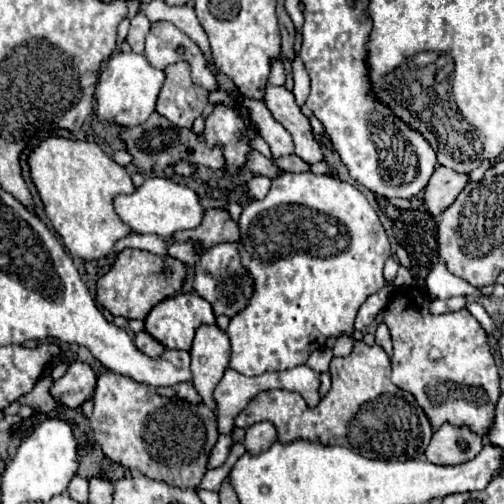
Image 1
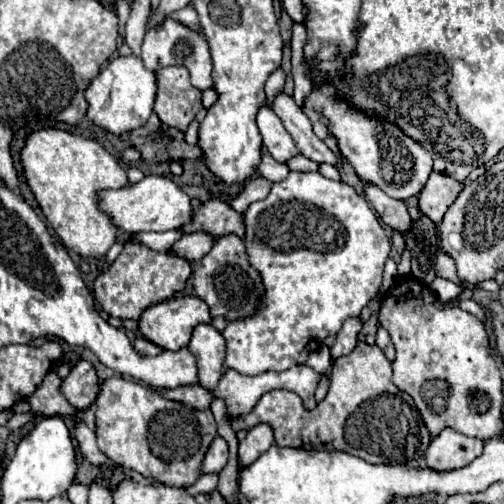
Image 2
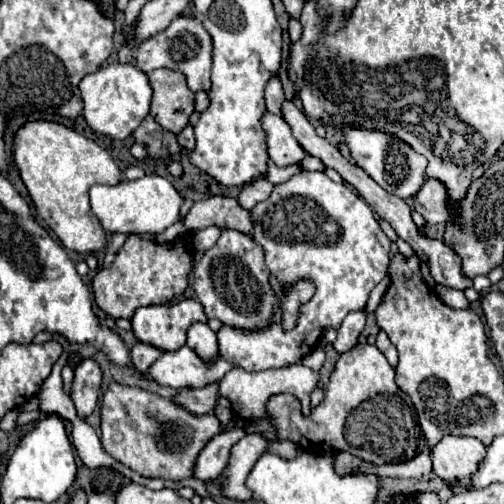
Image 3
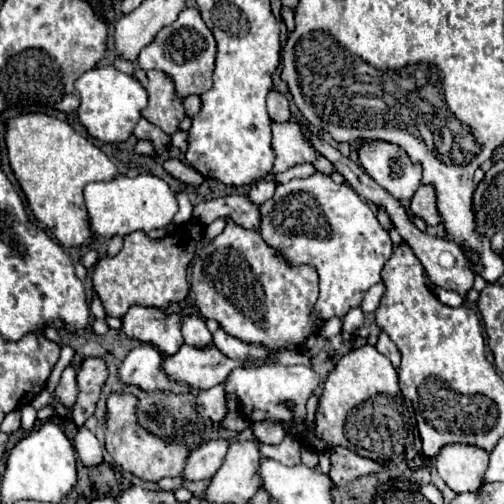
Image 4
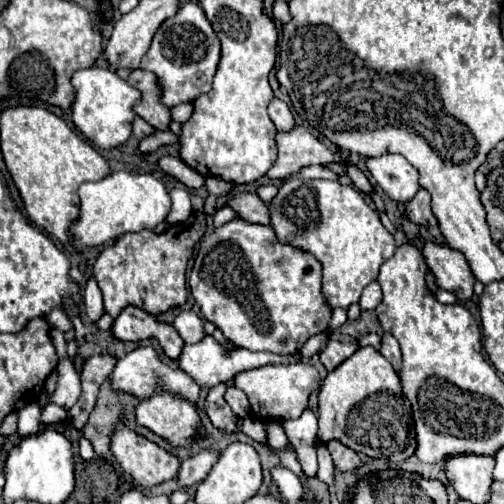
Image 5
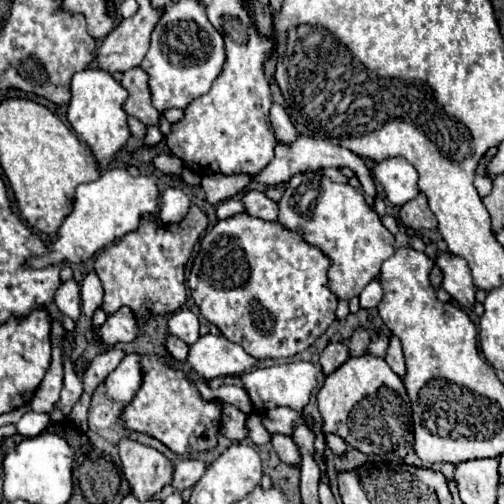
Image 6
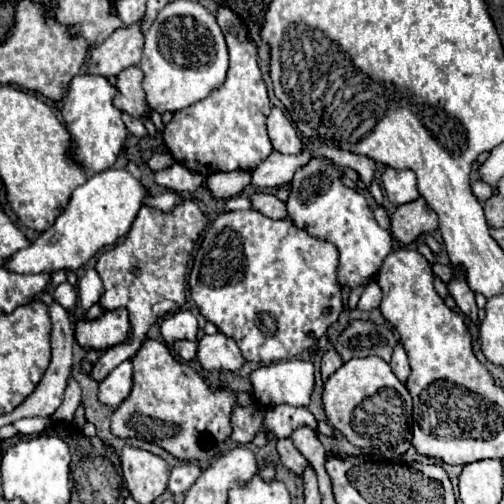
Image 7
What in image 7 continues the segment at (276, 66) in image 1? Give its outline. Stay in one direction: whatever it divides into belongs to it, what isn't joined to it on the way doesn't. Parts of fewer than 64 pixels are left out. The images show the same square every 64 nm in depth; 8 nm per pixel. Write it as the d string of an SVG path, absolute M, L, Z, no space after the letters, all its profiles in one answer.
M276 106L272 108L272 112L268 116L268 134L270 134L270 142L272 142L274 150L278 150L282 154L298 154L302 150L302 140L300 140L296 128L284 116L284 112Z

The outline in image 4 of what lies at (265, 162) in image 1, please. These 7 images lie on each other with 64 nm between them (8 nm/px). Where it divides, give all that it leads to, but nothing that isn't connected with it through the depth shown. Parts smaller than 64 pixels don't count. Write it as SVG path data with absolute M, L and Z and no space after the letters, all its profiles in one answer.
M296 164L296 166L288 168L286 172L280 172L280 176L274 174L274 180L276 180L278 184L284 184L284 182L290 182L292 178L306 178L306 176L310 176L310 174L314 174L314 172L316 172L316 170L314 170L312 164Z

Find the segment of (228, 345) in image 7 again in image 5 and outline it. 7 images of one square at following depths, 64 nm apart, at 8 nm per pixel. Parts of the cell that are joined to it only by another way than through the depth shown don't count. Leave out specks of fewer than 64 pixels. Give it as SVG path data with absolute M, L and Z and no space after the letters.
M206 336L198 344L184 346L184 350L182 350L182 354L176 362L178 362L178 368L182 372L186 372L200 388L212 388L220 382L232 380L242 370L252 370L252 368L260 368L260 366L266 366L266 364L292 364L292 362L298 362L298 354L280 356L280 354L272 354L272 352L250 352L246 348L226 350L212 336Z

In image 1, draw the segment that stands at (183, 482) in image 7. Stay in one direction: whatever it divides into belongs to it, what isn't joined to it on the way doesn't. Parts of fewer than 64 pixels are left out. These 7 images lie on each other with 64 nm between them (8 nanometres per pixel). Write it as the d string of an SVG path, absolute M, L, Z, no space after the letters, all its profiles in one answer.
M220 436L218 442L216 442L216 446L214 446L214 450L212 450L212 454L210 454L208 468L218 468L218 466L222 466L222 464L226 462L228 454L230 454L230 446L232 446L232 444L234 444L232 436Z

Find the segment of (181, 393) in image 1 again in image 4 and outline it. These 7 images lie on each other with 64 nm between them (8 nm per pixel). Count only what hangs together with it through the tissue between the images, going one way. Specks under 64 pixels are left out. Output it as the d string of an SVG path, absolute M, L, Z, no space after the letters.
M218 384L214 388L202 390L194 398L194 408L202 418L208 418L212 422L220 422L226 416L226 392L224 386Z

